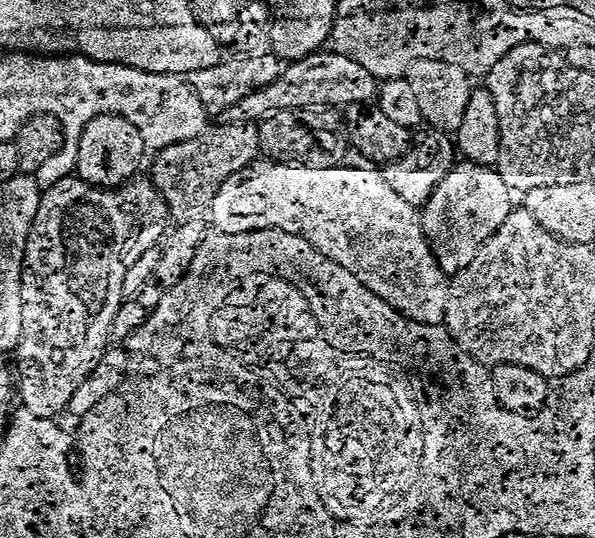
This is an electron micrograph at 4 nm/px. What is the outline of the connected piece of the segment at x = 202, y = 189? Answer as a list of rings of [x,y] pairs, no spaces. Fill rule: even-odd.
[[[225,124],[215,127],[209,132],[197,131],[190,139],[155,153],[152,180],[161,198],[168,203],[169,210],[177,212],[180,218],[195,213],[192,211],[203,204],[204,207],[211,205],[217,190],[234,174],[253,167],[257,159],[257,133],[249,125]]]

